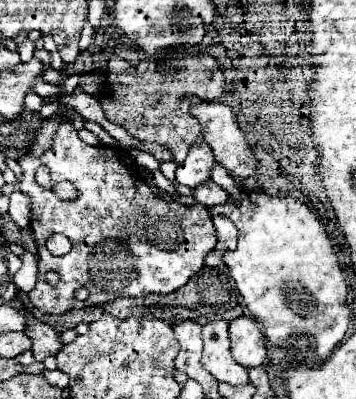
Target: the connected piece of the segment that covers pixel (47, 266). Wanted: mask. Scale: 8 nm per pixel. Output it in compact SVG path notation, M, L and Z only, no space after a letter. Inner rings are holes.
M69 123L59 125L51 147L41 157L25 155L25 157L19 159L19 165L21 165L21 171L23 171L19 189L25 195L29 195L29 199L31 199L31 229L33 229L33 235L37 239L39 257L41 257L39 259L39 279L37 279L35 289L29 293L29 299L43 313L57 313L59 315L59 313L65 313L65 311L71 311L71 309L79 309L81 301L77 301L73 297L73 293L79 287L85 287L89 291L89 297L83 301L85 307L115 301L115 299L121 299L121 297L145 297L145 295L151 295L151 293L169 295L169 293L177 291L179 287L183 287L203 267L207 253L213 251L213 247L217 243L215 229L191 229L189 235L185 235L185 239L173 239L171 245L161 247L161 237L155 237L155 233L147 233L147 231L155 231L157 223L161 223L161 215L167 215L167 201L151 191L151 187L139 175L139 169L127 165L117 149L107 147L107 145L97 145L97 147L85 145L77 137L77 129ZM39 165L49 167L53 183L71 181L77 187L79 197L75 201L61 201L61 199L55 197L55 193L51 189L37 185L35 183L35 171L37 171ZM53 233L63 233L65 237L69 237L73 247L67 255L55 257L47 251L45 241ZM49 271L59 273L59 283L53 285L53 287L49 283L45 283L45 275Z

